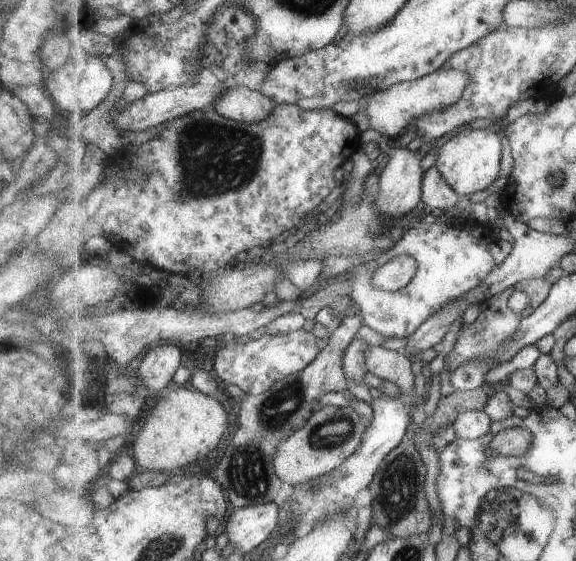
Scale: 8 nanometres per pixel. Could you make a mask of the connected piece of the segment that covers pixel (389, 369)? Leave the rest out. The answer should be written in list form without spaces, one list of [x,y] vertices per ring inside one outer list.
[[[370,346],[366,351],[366,361],[370,373],[382,380],[392,381],[400,392],[413,393],[415,375],[411,371],[413,362],[403,352],[383,346]]]

